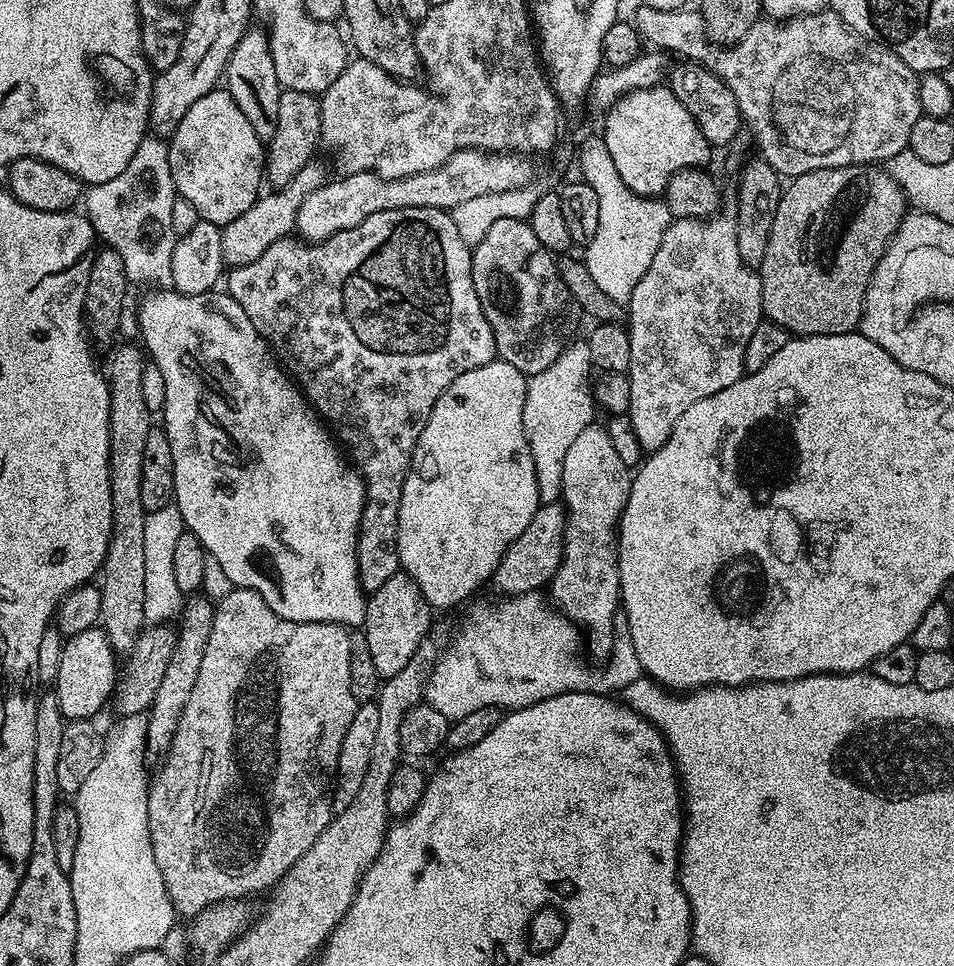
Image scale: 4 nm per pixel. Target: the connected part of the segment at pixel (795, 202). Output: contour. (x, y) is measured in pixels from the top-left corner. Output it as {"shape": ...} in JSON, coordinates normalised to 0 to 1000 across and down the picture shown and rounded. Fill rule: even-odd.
{"shape":[[[892,170],[886,174],[867,174],[866,176],[849,176],[849,180],[829,183],[824,194],[819,198],[816,209],[816,222],[811,222],[811,234],[807,234],[807,251],[803,251],[803,263],[795,275],[797,291],[799,292],[799,317],[801,327],[809,331],[816,337],[820,337],[831,349],[856,348],[857,346],[887,346],[898,343],[901,339],[901,330],[906,324],[906,310],[910,299],[910,289],[916,284],[918,272],[925,267],[925,263],[931,258],[931,252],[941,238],[941,234],[948,229],[954,212],[945,193],[937,188],[937,184],[926,173],[917,170]]]}

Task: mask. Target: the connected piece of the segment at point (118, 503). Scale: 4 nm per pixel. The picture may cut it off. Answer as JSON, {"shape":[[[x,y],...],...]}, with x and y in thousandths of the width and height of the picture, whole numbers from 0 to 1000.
{"shape":[[[126,354],[116,361],[117,374],[111,380],[113,403],[115,404],[115,478],[117,487],[115,513],[117,516],[117,552],[111,569],[107,595],[103,600],[107,627],[104,649],[108,650],[115,669],[123,677],[134,677],[145,665],[153,649],[151,624],[153,623],[153,573],[151,551],[153,550],[153,528],[149,524],[149,473],[153,471],[153,453],[161,441],[161,428],[153,420],[149,409],[149,383],[153,376],[153,364],[146,355]]]}

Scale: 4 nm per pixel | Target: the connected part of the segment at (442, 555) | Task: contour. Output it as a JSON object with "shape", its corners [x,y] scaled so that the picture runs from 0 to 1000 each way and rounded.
{"shape":[[[526,372],[515,373],[509,379],[501,379],[501,383],[488,383],[455,416],[455,424],[451,424],[451,433],[442,445],[432,471],[432,480],[426,491],[426,499],[421,503],[421,516],[417,524],[417,578],[419,587],[434,602],[438,602],[438,611],[447,619],[449,626],[455,631],[461,629],[478,629],[485,621],[491,621],[506,605],[515,601],[520,587],[526,582],[534,565],[541,560],[543,553],[556,545],[556,536],[565,528],[564,495],[560,491],[560,474],[556,470],[556,462],[551,458],[551,445],[547,441],[547,420],[551,420],[551,400],[553,394],[548,385],[539,383],[535,375]]]}

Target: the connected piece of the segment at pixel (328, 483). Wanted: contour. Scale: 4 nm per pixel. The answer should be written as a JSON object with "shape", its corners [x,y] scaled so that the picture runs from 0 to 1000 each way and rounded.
{"shape":[[[159,300],[156,306],[146,312],[147,349],[158,376],[170,383],[174,395],[174,420],[170,428],[170,442],[178,458],[178,470],[182,474],[182,521],[191,532],[193,546],[212,561],[219,576],[229,578],[237,598],[249,609],[261,609],[270,615],[291,636],[308,644],[346,644],[360,646],[373,652],[382,645],[384,614],[375,598],[373,558],[382,527],[382,497],[372,483],[363,479],[349,448],[342,442],[330,422],[326,421],[307,390],[291,376],[280,352],[266,342],[266,333],[258,329],[258,321],[245,313],[238,301],[221,300],[196,306],[183,300]]]}

